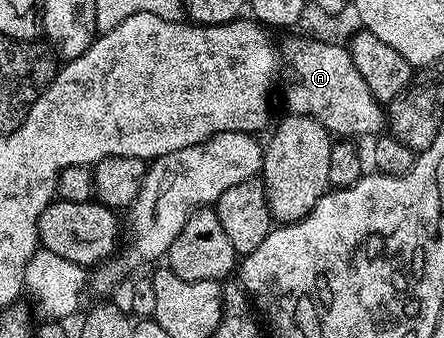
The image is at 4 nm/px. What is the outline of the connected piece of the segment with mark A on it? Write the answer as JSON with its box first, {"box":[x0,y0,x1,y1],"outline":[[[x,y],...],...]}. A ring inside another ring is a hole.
{"box":[283,37,387,139],"outline":[[[293,37],[286,43],[285,49],[283,45],[283,73],[285,69],[285,110],[286,114],[294,113],[300,117],[313,117],[327,132],[337,139],[358,139],[357,137],[366,137],[372,139],[382,132],[387,125],[387,113],[383,108],[382,102],[375,99],[375,95],[371,95],[371,91],[367,91],[367,83],[363,83],[363,77],[359,75],[359,71],[355,71],[355,63],[349,55],[348,48],[344,44],[332,45],[329,41],[308,41],[305,37]]]}

